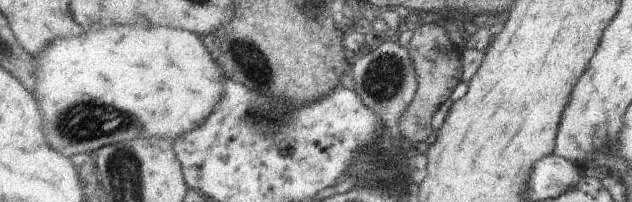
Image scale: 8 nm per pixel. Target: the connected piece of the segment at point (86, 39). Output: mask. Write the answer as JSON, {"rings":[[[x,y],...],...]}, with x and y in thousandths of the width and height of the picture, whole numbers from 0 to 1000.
{"rings":[[[218,119],[180,124],[169,139],[158,134],[155,149],[139,149],[128,178],[84,198],[63,277],[55,282],[55,297],[60,307],[62,351],[59,356],[60,421],[55,431],[54,470],[70,574],[73,678],[89,748],[108,777],[120,757],[146,757],[169,718],[203,703],[222,678],[278,693],[286,668],[315,634],[342,550],[345,515],[353,495],[359,396],[354,337],[339,292],[313,168],[288,139],[264,139],[263,129],[247,134],[244,124],[241,139],[231,139]]]}

